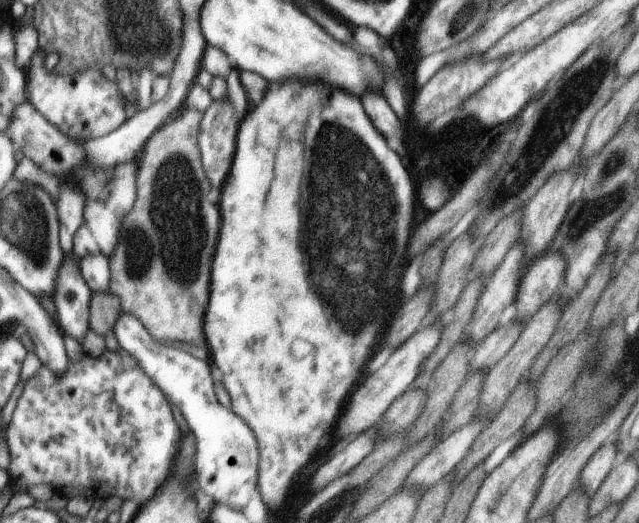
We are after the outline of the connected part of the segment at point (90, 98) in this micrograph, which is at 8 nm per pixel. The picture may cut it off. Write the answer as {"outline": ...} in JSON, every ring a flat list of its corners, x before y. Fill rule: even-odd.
{"outline":[[39,48,31,58,28,69,29,101,51,123,81,143,106,136,113,130,117,130,127,119,125,101,123,101,125,97,121,95,117,81,105,78,97,68,80,71,74,76,51,75,45,68,47,55,45,50]]}

